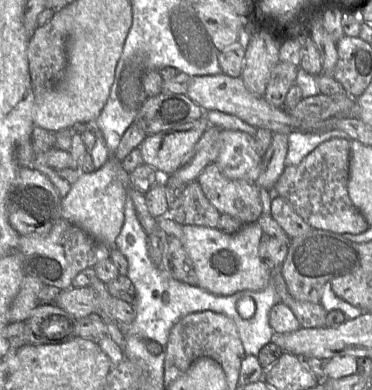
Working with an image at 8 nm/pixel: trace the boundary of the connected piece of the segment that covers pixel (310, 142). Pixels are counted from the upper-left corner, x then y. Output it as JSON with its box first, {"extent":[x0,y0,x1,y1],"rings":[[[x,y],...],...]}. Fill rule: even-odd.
{"extent":[285,129,353,166],"rings":[[[339,129],[322,133],[292,132],[288,134],[288,152],[285,165],[293,166],[299,164],[321,143],[332,138],[343,138],[348,141],[353,140],[346,132]]]}

